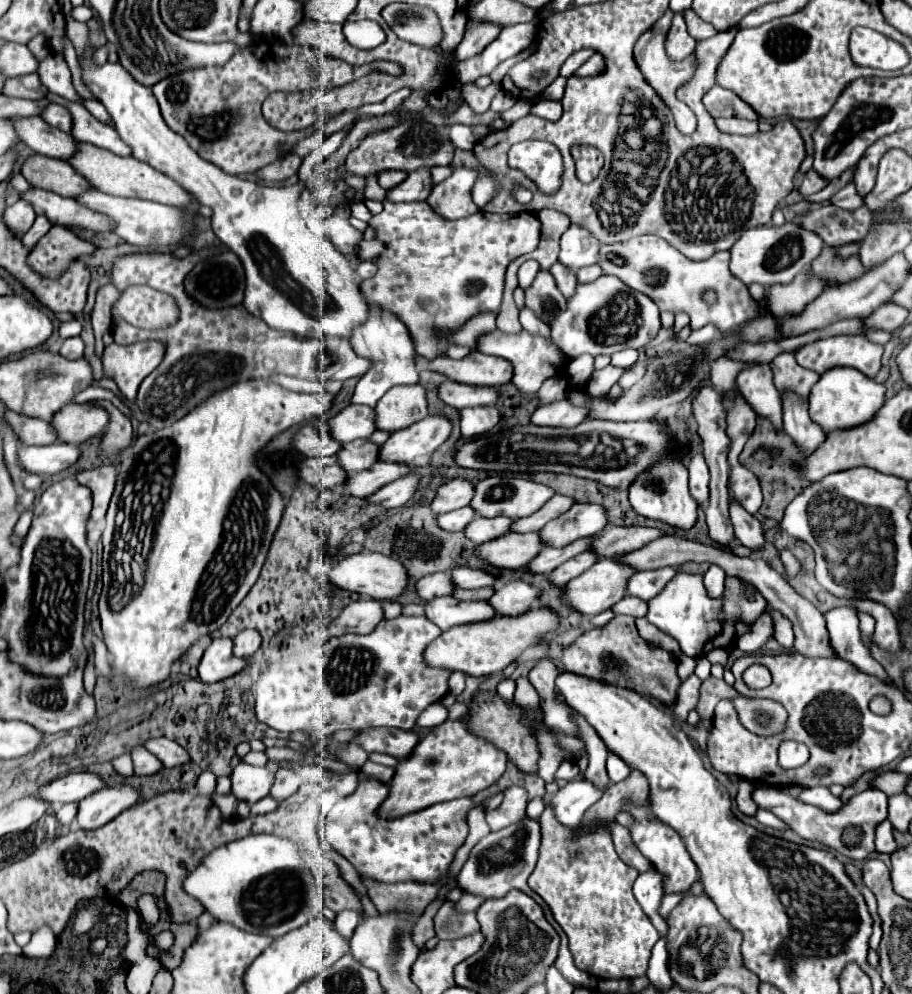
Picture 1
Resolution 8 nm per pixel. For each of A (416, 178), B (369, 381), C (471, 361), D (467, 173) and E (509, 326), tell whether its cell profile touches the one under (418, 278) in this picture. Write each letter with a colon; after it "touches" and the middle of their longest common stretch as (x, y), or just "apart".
A: touches (404, 201)
B: touches (401, 322)
C: touches (435, 357)
D: touches (443, 217)
E: touches (504, 280)

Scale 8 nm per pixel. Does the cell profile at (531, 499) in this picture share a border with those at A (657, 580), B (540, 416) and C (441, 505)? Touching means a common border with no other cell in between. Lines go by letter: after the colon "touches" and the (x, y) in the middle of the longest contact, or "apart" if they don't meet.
A: apart
B: apart
C: touches (473, 494)

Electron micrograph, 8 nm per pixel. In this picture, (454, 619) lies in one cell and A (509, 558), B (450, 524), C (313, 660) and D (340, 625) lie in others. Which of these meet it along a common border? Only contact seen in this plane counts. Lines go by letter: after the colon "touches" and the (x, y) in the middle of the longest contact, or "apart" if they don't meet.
A: apart
B: apart
C: touches (434, 623)
D: apart

